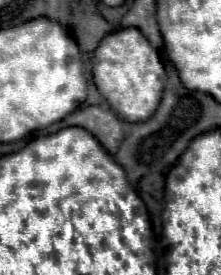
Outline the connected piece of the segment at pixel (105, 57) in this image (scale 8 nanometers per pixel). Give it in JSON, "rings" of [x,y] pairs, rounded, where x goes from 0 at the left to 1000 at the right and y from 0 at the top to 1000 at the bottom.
{"rings":[[[615,98],[489,120],[452,149],[425,185],[416,273],[443,331],[489,360],[516,411],[561,440],[661,440],[661,425],[679,425],[715,389],[751,302],[751,258],[724,229],[715,185]]]}

